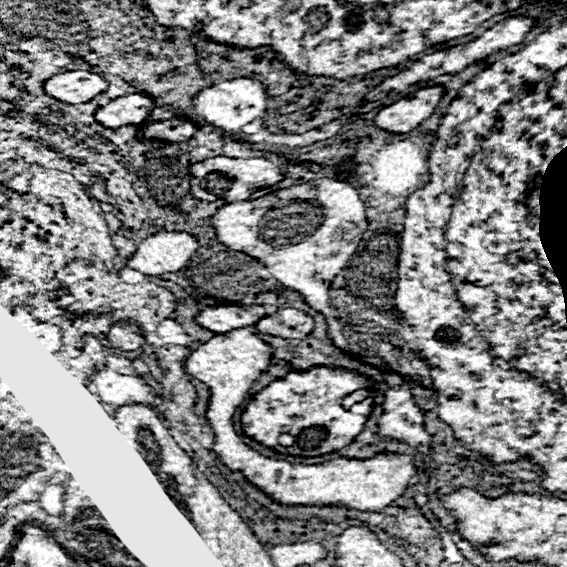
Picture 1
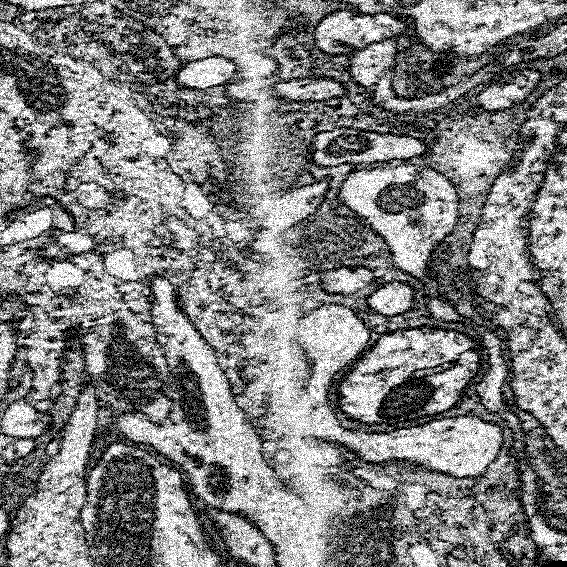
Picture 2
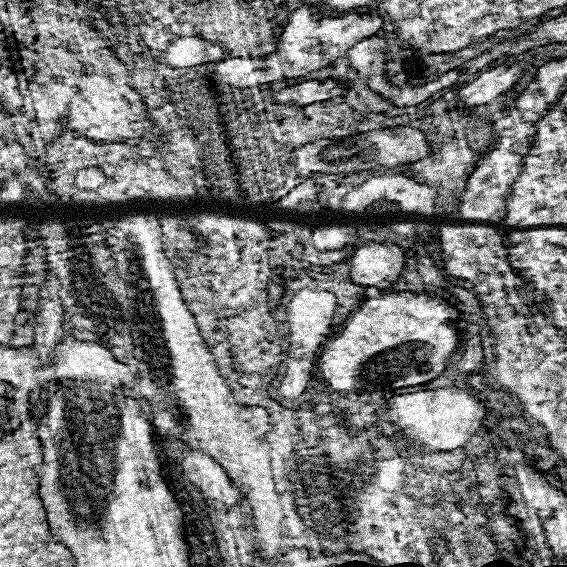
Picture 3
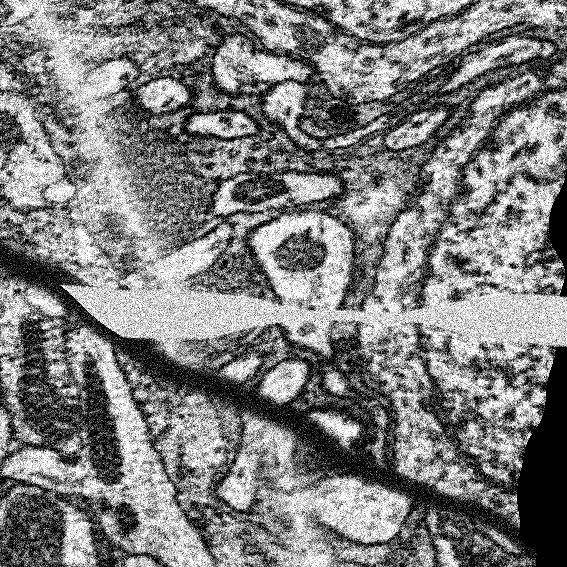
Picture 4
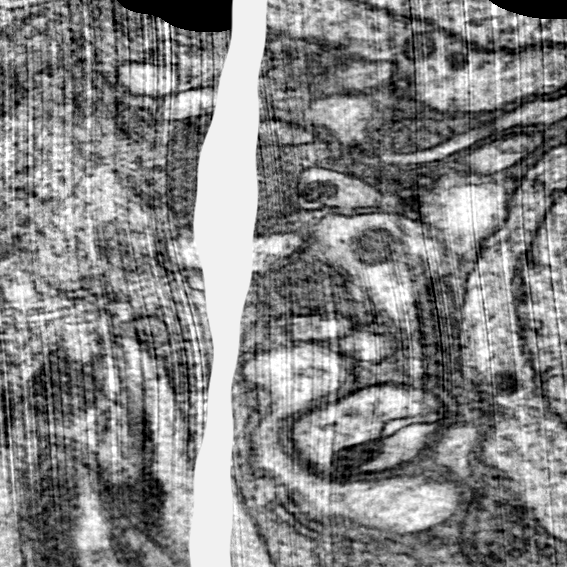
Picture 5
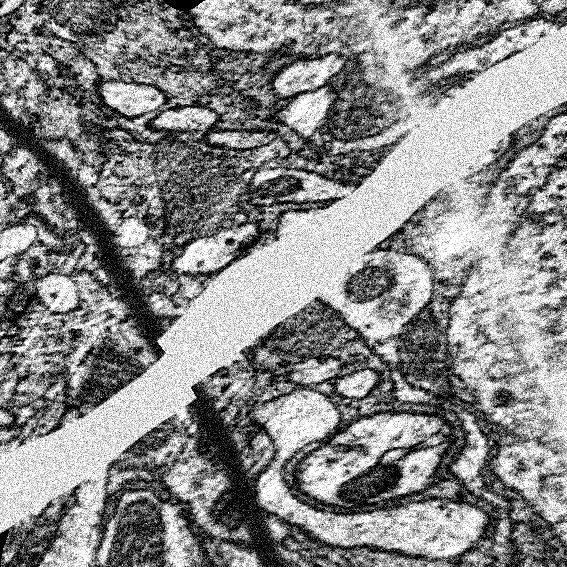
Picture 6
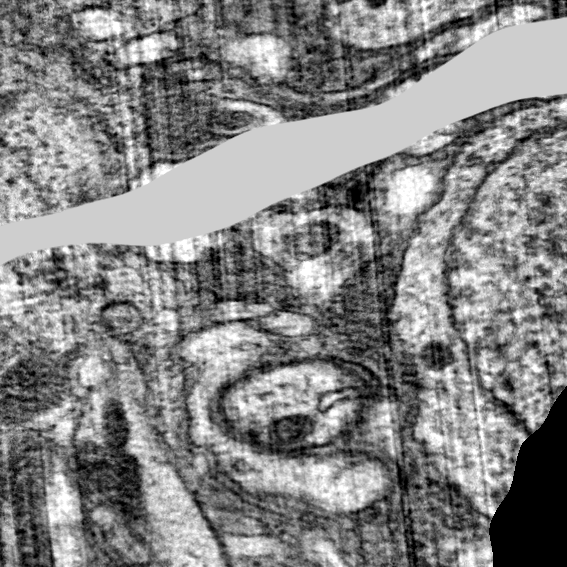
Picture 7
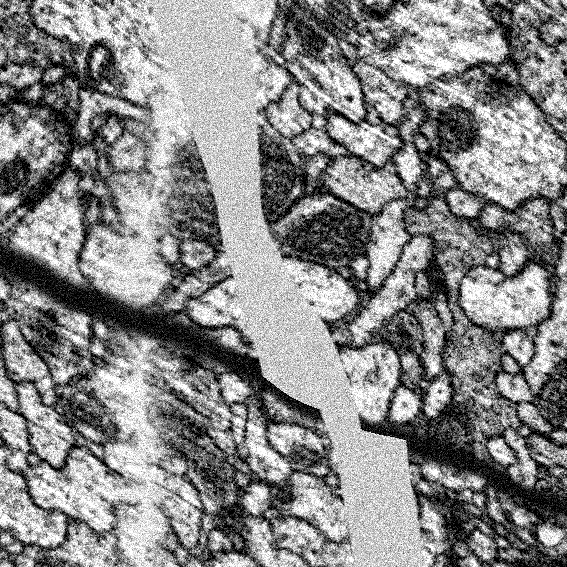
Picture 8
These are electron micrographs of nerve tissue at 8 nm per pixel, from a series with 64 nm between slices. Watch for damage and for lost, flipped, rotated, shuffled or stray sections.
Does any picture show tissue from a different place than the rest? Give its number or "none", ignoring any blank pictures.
8

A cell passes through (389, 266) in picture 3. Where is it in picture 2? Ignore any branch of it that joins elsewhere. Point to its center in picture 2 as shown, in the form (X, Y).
(391, 300)

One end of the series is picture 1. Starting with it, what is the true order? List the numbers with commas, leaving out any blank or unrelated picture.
1, 7, 5, 6, 2, 4, 3

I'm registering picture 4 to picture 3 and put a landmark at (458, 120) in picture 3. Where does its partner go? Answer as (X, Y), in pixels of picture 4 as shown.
(387, 161)

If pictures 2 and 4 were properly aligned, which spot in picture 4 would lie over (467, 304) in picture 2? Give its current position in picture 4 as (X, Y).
(352, 382)

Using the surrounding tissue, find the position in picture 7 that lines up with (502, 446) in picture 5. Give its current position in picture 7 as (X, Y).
(434, 422)

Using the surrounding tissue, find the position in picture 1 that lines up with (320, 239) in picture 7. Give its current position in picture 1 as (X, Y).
(311, 217)

